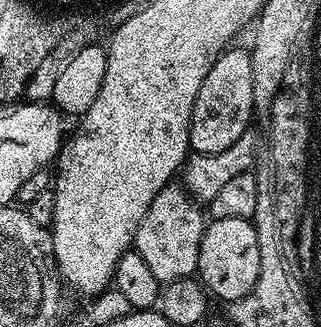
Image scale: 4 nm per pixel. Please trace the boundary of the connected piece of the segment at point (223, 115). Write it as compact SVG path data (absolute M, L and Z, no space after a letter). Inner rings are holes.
M229 48L216 57L216 62L206 72L206 80L202 80L202 88L198 88L198 96L194 100L192 119L190 120L189 147L198 154L213 154L222 152L238 140L250 129L251 118L254 118L254 72L250 72L251 53L247 49L235 50Z

